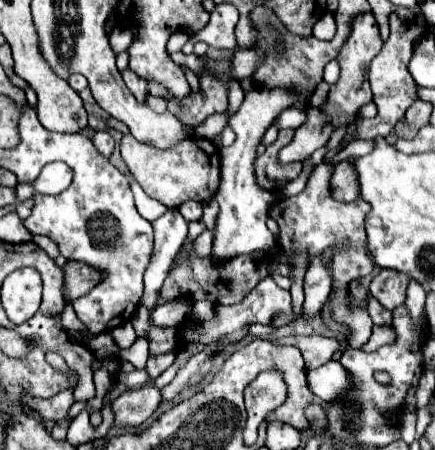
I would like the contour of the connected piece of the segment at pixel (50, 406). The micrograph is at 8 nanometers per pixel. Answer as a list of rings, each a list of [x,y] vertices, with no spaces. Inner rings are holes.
[[[71,390],[59,392],[51,398],[33,398],[33,396],[23,398],[23,406],[27,406],[31,412],[39,414],[41,420],[51,420],[51,422],[63,420],[63,416],[67,416],[73,402],[75,402],[75,398],[73,398]]]

